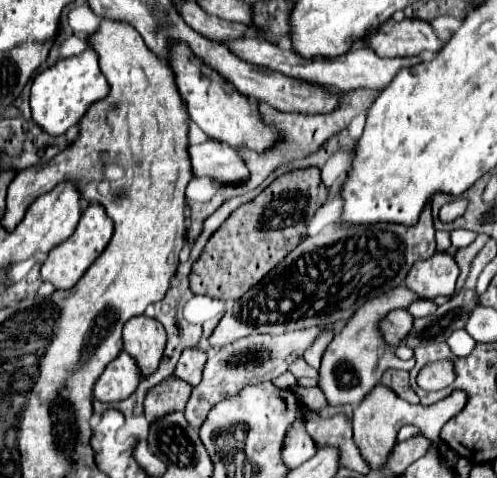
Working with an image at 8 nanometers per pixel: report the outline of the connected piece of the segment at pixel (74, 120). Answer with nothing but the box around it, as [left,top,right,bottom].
[31,48,109,136]

